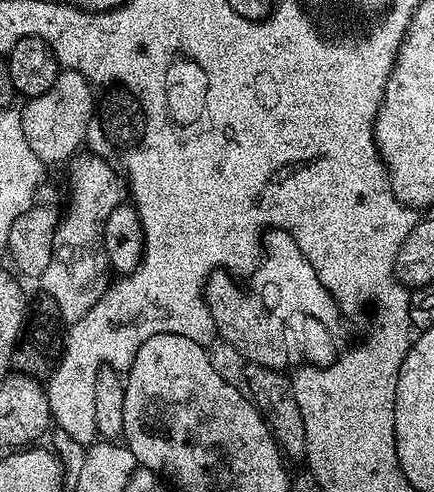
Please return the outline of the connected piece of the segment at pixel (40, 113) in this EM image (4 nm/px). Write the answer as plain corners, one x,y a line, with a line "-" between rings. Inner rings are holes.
59,71
58,81
47,92
29,97
25,104
26,108
21,109
24,138
28,138
32,154
36,154
43,165
69,161
83,147
89,122
96,116
96,92
84,74

